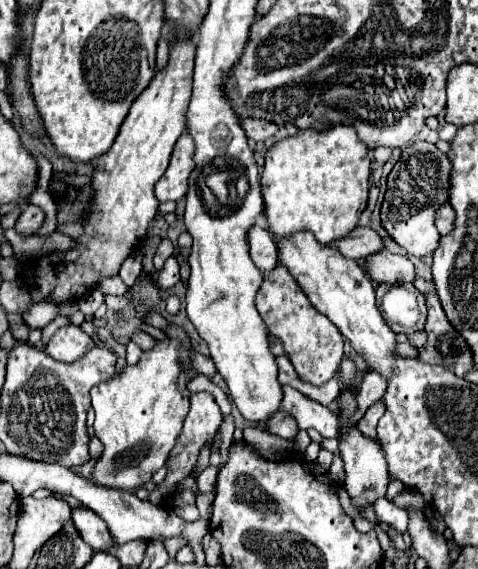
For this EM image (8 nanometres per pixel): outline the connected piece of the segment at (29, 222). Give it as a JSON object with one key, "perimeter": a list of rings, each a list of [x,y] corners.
{"perimeter":[[[30,204],[30,206],[24,208],[22,216],[18,218],[16,232],[22,234],[22,236],[30,236],[30,234],[34,234],[42,226],[42,222],[44,222],[44,210]]]}

